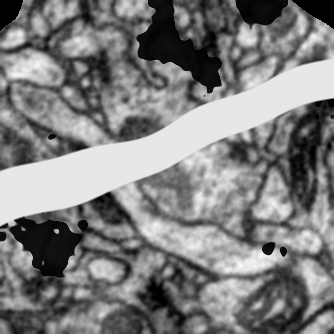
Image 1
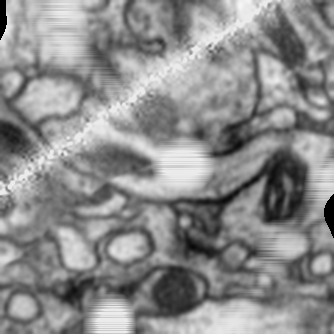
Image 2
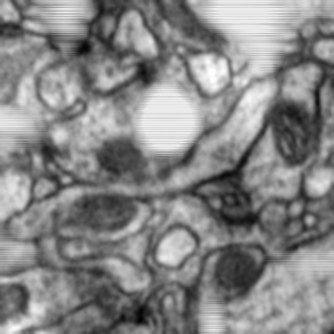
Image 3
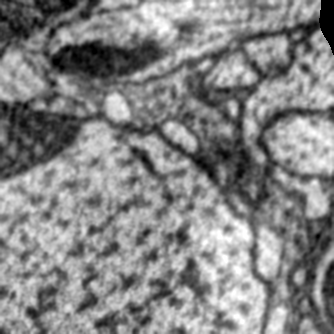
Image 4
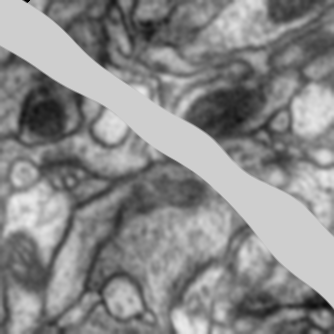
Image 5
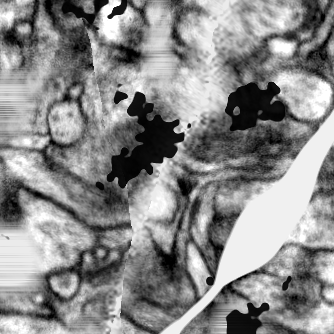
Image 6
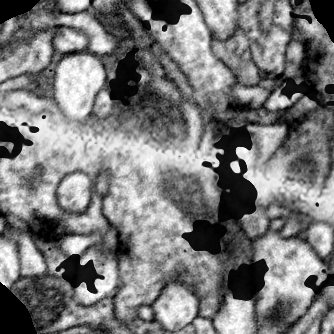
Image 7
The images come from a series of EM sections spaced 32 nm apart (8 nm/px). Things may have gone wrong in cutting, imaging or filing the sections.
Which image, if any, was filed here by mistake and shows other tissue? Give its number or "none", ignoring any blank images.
4

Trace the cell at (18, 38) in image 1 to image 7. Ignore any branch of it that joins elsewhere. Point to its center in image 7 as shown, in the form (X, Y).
(67, 39)

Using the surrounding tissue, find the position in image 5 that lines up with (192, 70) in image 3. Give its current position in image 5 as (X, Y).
(139, 298)

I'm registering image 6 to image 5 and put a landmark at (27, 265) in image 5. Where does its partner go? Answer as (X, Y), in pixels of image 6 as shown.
(6, 199)

